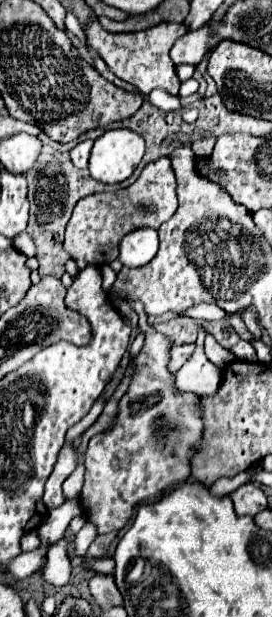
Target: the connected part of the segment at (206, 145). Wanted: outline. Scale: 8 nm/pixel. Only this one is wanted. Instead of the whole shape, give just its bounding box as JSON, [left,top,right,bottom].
[192,137,216,155]

